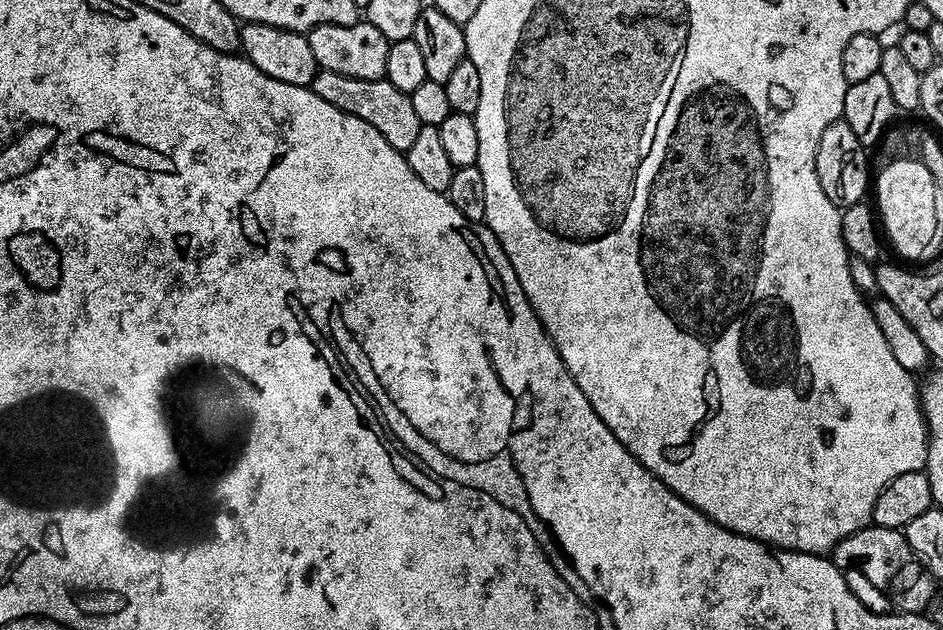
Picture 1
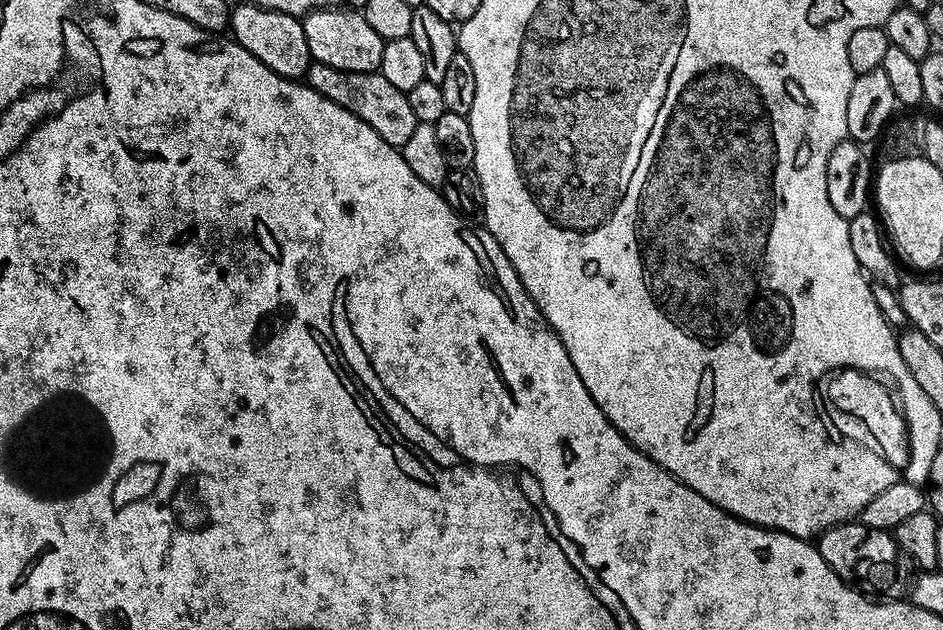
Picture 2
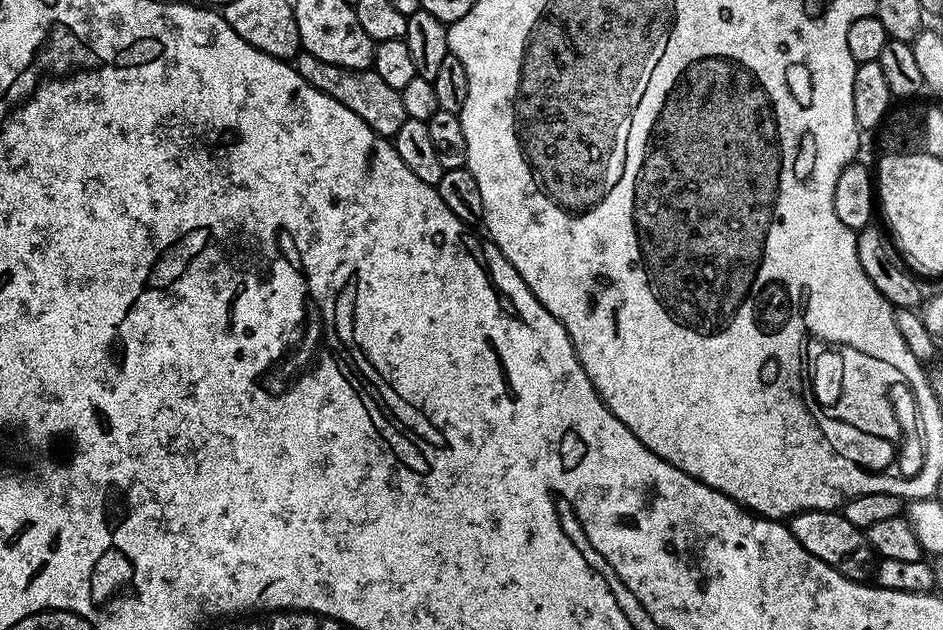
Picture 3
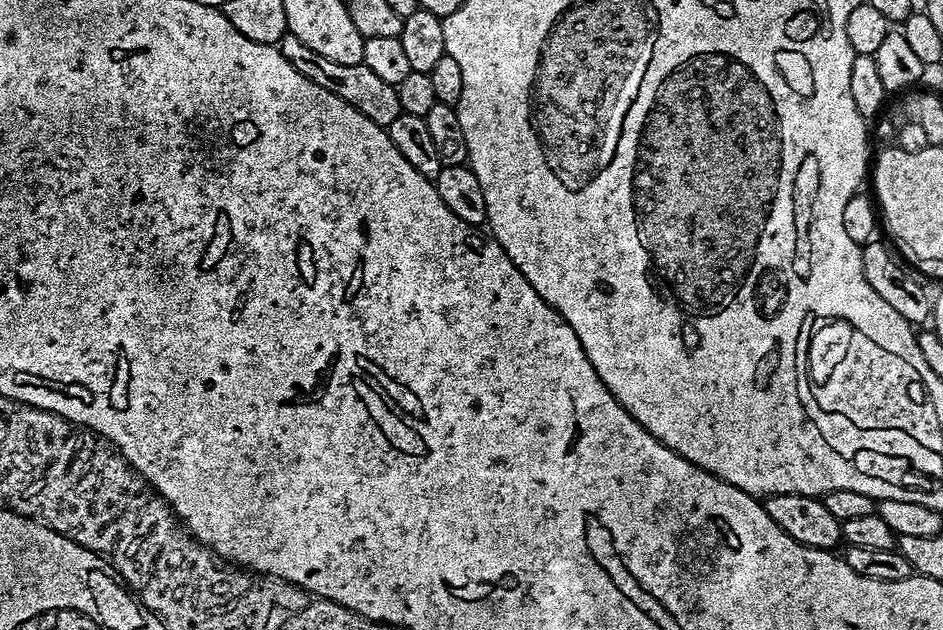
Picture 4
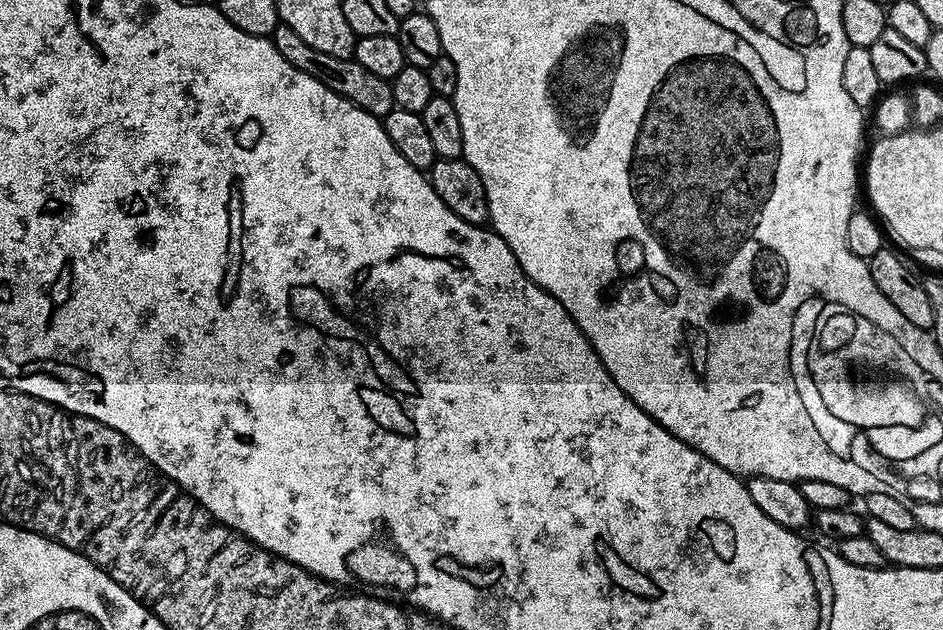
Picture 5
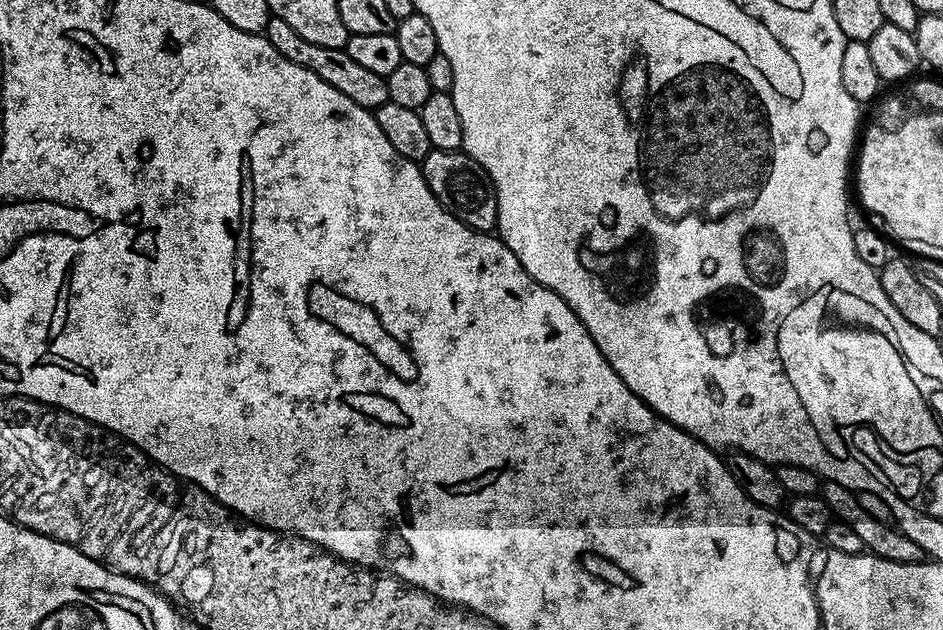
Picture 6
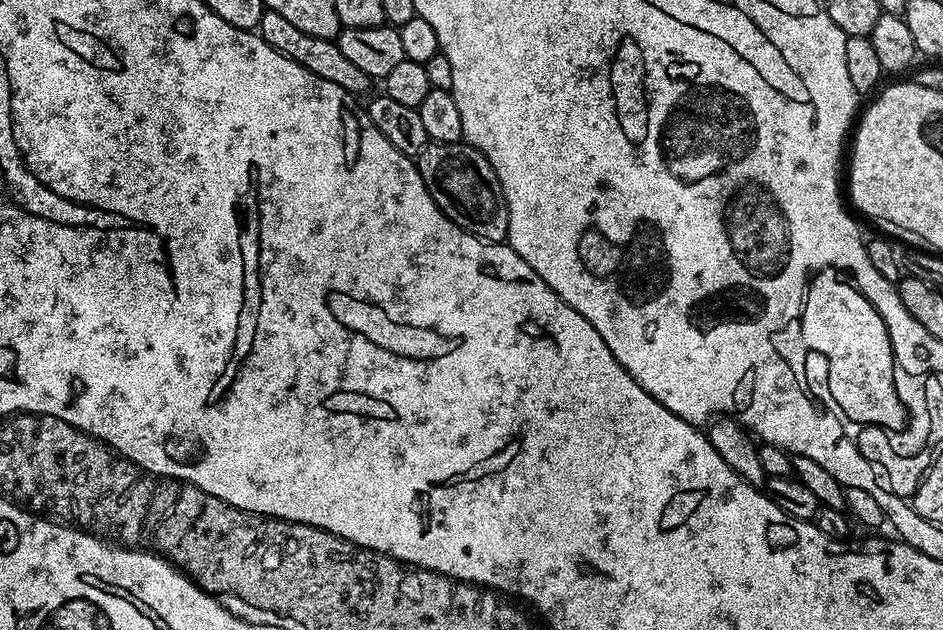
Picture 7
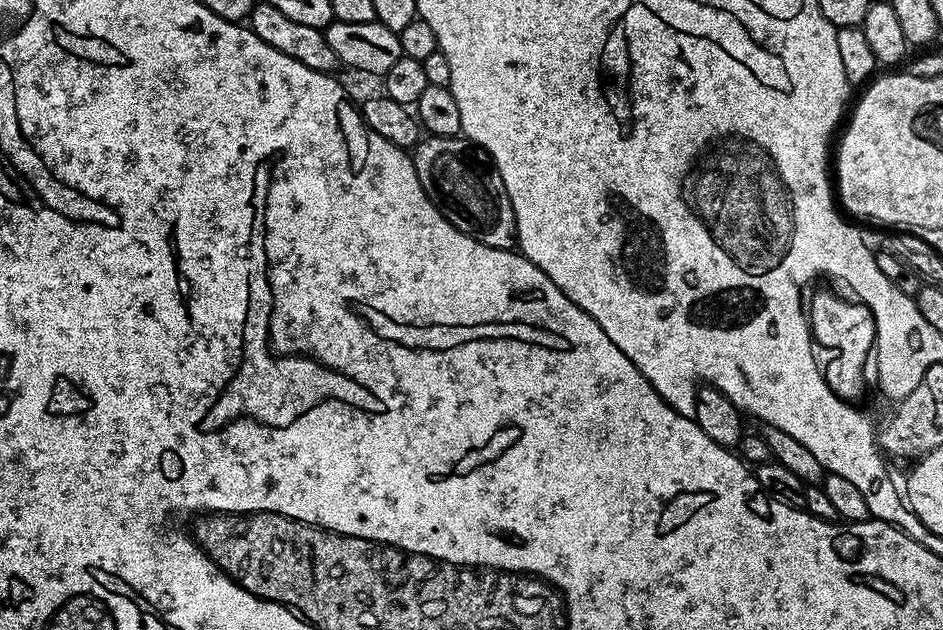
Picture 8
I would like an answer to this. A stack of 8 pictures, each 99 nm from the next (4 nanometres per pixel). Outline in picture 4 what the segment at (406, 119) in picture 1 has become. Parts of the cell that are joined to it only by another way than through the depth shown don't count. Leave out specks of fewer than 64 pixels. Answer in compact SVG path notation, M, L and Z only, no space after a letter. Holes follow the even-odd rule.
M290 34L282 37L278 47L286 62L290 62L290 66L294 66L294 70L298 70L302 78L310 78L310 82L322 86L322 90L330 90L330 94L338 94L342 102L350 102L354 110L366 114L366 118L370 118L370 122L374 122L378 127L386 130L390 122L394 122L394 118L400 116L396 85L382 82L382 78L378 78L378 74L374 74L374 70L367 68L364 63L358 66L338 66L338 62L310 50L310 46L298 42L298 38Z

